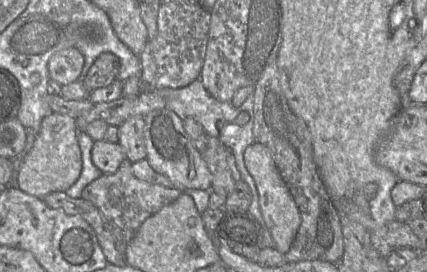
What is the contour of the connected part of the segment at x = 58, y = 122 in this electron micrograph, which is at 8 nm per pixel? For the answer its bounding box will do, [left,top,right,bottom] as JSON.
[17,112,82,198]

